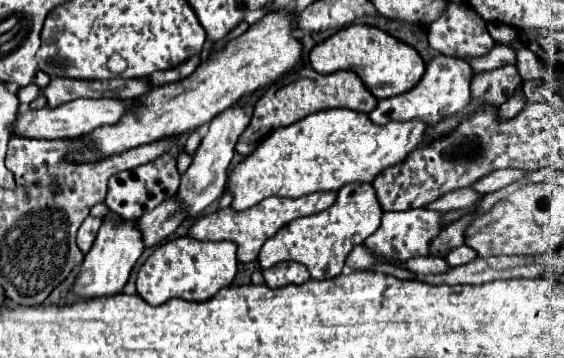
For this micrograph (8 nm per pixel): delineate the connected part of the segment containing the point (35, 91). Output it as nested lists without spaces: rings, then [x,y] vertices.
[[[31,83],[31,85],[27,85],[27,87],[21,87],[21,89],[17,91],[19,105],[29,105],[37,95],[39,95],[39,87],[37,87],[35,83]]]

